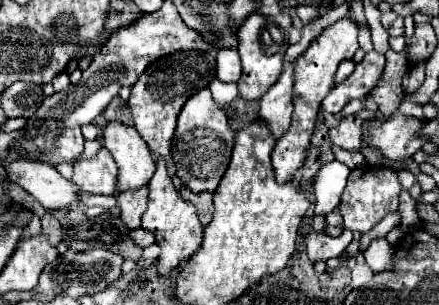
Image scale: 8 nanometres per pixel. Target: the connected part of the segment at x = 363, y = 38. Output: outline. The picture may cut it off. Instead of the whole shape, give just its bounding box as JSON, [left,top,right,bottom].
[359,24,373,52]

